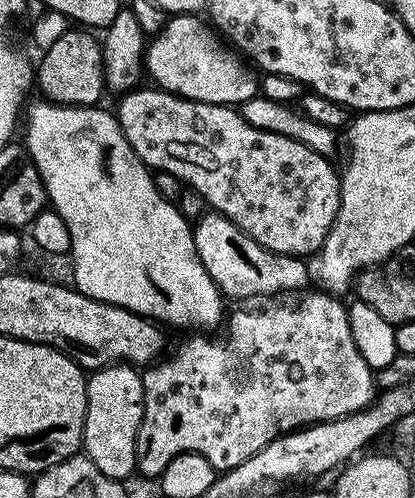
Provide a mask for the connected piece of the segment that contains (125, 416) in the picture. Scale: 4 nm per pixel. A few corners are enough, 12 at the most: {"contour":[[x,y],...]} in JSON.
{"contour":[[138,368],[87,377],[82,452],[105,475],[136,472]]}

